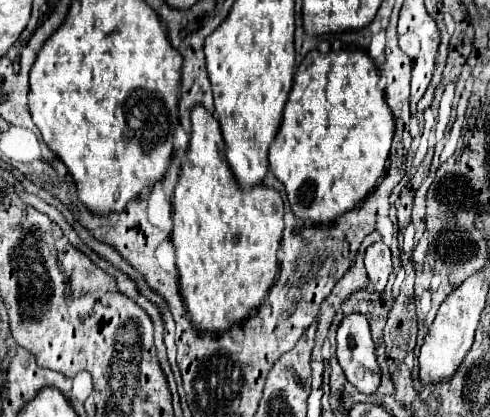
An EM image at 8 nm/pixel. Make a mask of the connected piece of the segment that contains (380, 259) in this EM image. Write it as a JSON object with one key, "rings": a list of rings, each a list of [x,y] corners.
{"rings":[[[378,241],[374,245],[370,245],[366,249],[366,255],[364,255],[364,265],[366,265],[366,271],[368,271],[368,277],[370,277],[370,287],[378,293],[384,291],[386,287],[386,281],[388,281],[388,275],[392,271],[392,259],[390,259],[390,249]]]}

